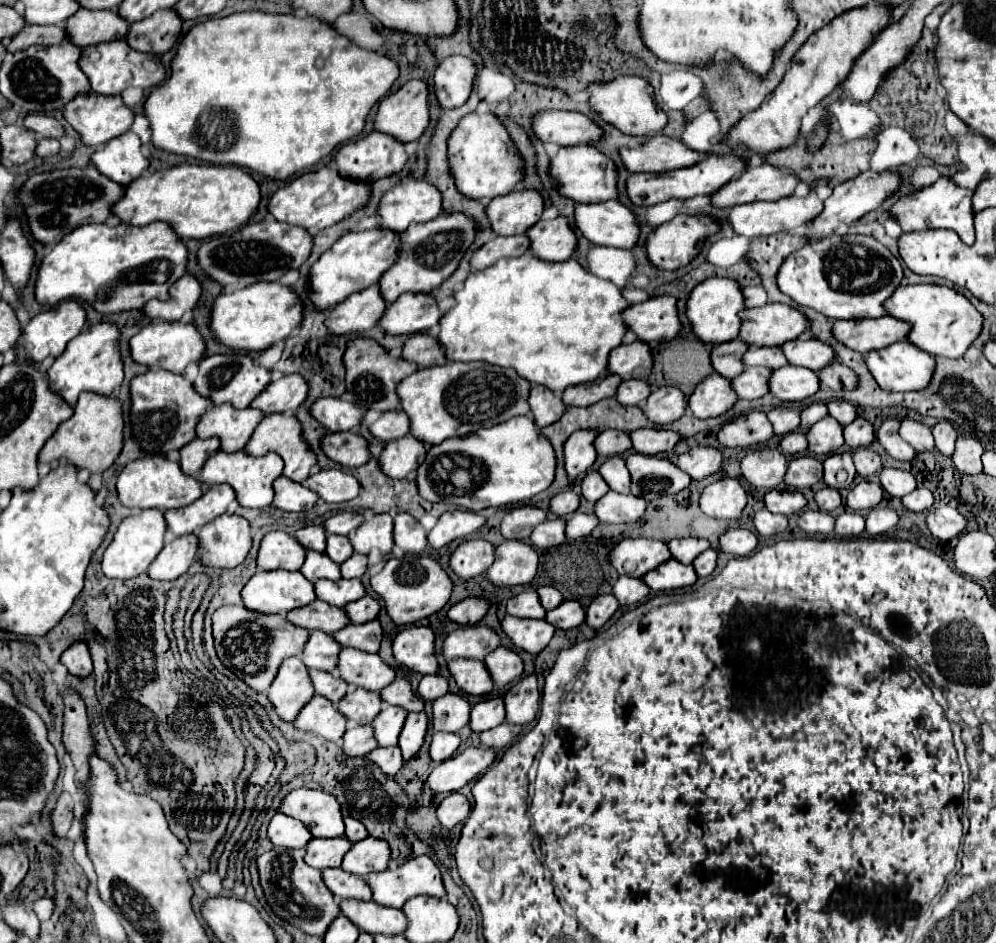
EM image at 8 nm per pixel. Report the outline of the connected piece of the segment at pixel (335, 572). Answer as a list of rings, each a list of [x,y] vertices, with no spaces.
[[[313,550],[307,552],[305,564],[301,566],[301,574],[309,582],[317,582],[319,578],[329,578],[329,580],[341,578],[339,564],[333,562],[329,556],[325,556],[325,552],[313,552]]]

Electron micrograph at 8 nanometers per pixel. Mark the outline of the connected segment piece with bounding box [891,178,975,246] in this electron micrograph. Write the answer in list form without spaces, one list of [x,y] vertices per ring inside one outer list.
[[[939,178],[931,186],[915,192],[911,196],[903,196],[891,208],[891,214],[901,222],[903,232],[917,232],[917,230],[929,230],[929,228],[947,228],[947,230],[955,230],[965,244],[973,246],[975,226],[973,226],[971,196],[973,196],[973,190],[959,188],[949,178]]]

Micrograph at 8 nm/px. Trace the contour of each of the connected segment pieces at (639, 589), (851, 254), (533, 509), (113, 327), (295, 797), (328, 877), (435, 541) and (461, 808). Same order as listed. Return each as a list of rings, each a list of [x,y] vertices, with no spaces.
[[[619,576],[619,580],[613,586],[613,594],[619,600],[621,606],[631,606],[631,604],[643,604],[649,596],[649,586],[641,578],[629,578],[629,576]]]
[[[831,234],[831,236],[827,236],[827,238],[821,238],[821,240],[815,240],[815,242],[809,242],[809,246],[805,246],[805,248],[801,248],[797,254],[791,254],[785,262],[783,262],[783,266],[781,266],[781,270],[779,270],[779,274],[777,274],[777,286],[787,294],[787,296],[791,296],[799,306],[807,306],[807,308],[813,308],[813,310],[817,310],[817,312],[823,312],[825,316],[829,316],[829,318],[833,318],[833,320],[849,320],[849,318],[879,318],[879,316],[889,316],[889,312],[887,312],[887,308],[885,308],[885,300],[893,294],[893,290],[897,290],[897,286],[901,286],[901,282],[903,282],[903,266],[901,266],[901,262],[889,252],[889,248],[887,246],[883,246],[879,240],[875,240],[873,236],[867,236],[867,234],[847,234],[847,236],[839,236],[839,234]]]
[[[517,506],[509,510],[501,522],[501,534],[505,538],[515,538],[527,542],[533,528],[547,520],[547,512],[537,506]]]
[[[97,322],[91,324],[83,334],[73,338],[65,352],[55,360],[55,364],[47,370],[47,378],[51,390],[65,398],[71,406],[77,404],[77,396],[83,390],[97,394],[113,394],[115,388],[123,382],[123,356],[119,348],[119,326],[115,322]]]
[[[309,788],[291,790],[279,810],[287,816],[305,822],[305,826],[315,838],[345,836],[341,806],[337,798],[329,792]]]
[[[327,868],[323,872],[323,880],[337,900],[347,900],[347,898],[369,900],[371,898],[369,884],[361,876],[349,874],[343,868]]]
[[[455,508],[451,512],[445,512],[427,536],[429,546],[433,546],[433,548],[447,546],[453,540],[459,540],[459,538],[465,538],[465,536],[473,534],[483,524],[485,524],[485,516],[481,516],[477,512],[471,512],[471,510]]]
[[[451,792],[441,800],[437,808],[437,818],[445,828],[453,828],[469,816],[469,810],[471,810],[471,804],[467,796],[461,792]]]

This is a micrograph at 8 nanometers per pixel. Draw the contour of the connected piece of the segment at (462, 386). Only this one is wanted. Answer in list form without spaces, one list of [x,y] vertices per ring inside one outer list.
[[[447,362],[443,366],[419,368],[399,386],[401,408],[411,418],[411,434],[429,444],[441,444],[447,438],[501,424],[513,416],[531,416],[529,392],[529,380],[511,368],[489,362]]]

